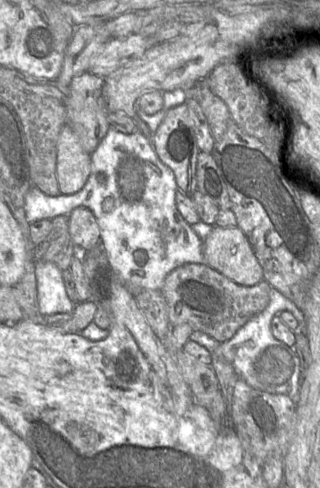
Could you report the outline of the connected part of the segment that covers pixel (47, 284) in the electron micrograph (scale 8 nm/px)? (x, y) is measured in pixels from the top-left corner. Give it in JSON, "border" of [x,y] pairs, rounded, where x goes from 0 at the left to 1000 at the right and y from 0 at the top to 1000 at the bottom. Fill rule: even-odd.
{"border":[[[109,537],[116,625],[125,650],[228,641],[234,621],[213,609],[194,555],[163,537]]]}

